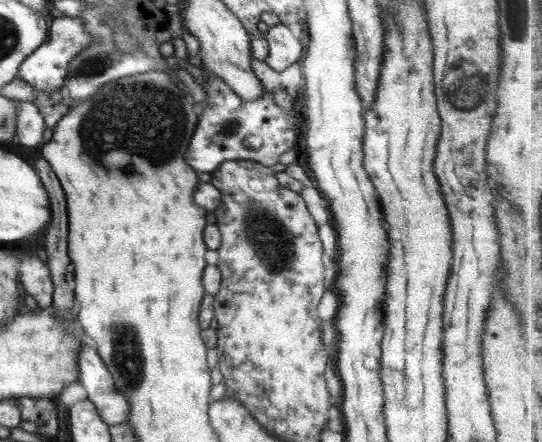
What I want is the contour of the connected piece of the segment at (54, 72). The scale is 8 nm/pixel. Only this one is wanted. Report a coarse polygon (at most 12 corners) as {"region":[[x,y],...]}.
{"region":[[80,17],[51,18],[17,76],[42,93],[65,83],[92,44]]}

